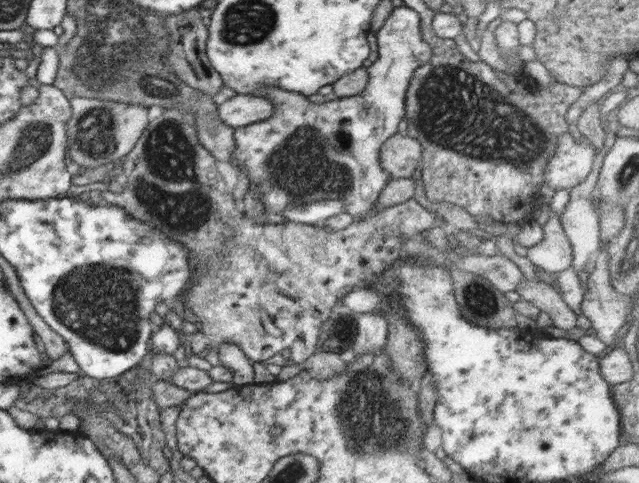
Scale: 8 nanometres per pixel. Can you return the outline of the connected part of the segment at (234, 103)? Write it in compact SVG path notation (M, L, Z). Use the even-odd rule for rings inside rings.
M237 94L234 98L219 99L217 113L219 120L231 131L240 126L268 120L274 112L274 105L256 95Z

